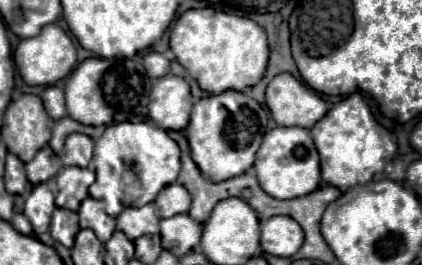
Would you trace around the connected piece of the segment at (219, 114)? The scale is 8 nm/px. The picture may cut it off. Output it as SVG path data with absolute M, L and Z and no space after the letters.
M224 91L220 95L202 97L190 115L190 125L186 127L186 139L190 141L192 159L200 167L208 181L226 181L230 177L242 175L254 163L254 155L262 143L262 135L268 123L268 113L252 97L240 91Z

